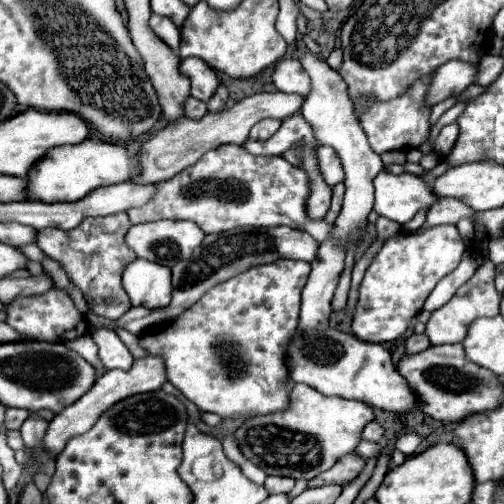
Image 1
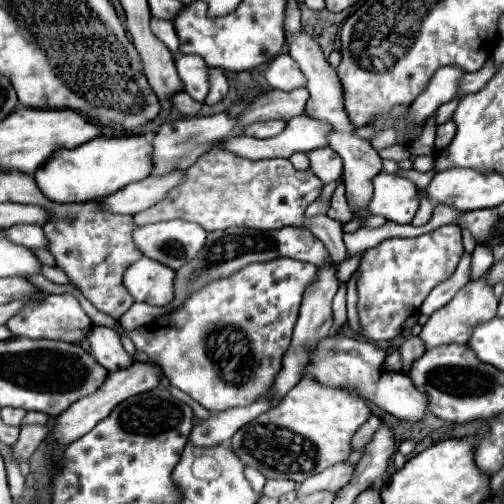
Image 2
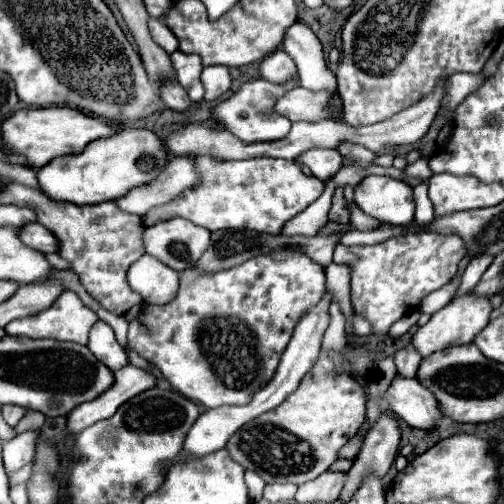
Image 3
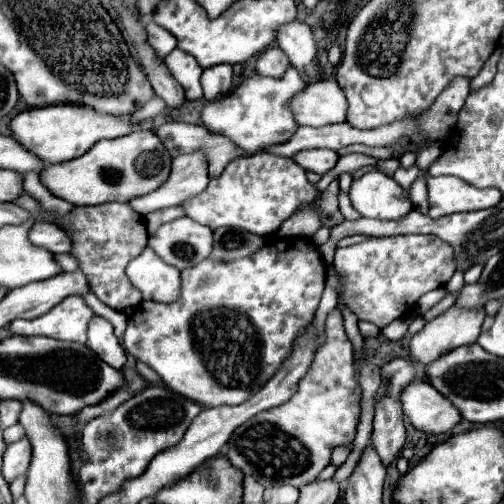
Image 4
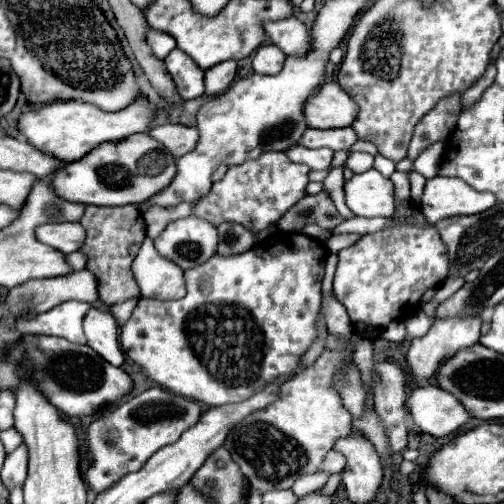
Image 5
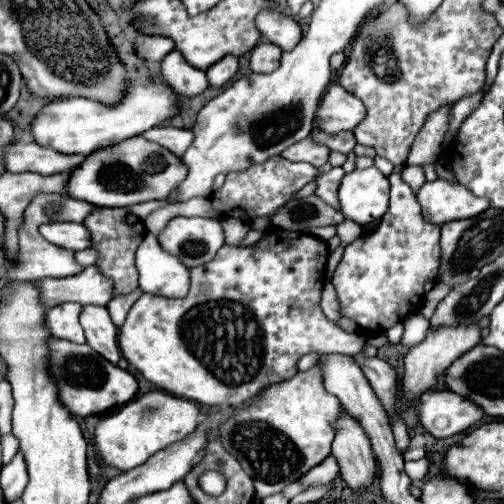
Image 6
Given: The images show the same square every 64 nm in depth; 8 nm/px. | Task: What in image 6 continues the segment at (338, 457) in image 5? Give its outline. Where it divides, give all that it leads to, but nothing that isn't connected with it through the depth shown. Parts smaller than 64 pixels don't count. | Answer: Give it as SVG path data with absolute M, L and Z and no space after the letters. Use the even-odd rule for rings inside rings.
M328 456L324 462L320 462L316 468L312 468L310 472L306 472L298 482L304 486L304 488L316 488L316 486L324 486L328 482L334 480L334 476L338 474L338 464L336 464L336 458L334 456Z

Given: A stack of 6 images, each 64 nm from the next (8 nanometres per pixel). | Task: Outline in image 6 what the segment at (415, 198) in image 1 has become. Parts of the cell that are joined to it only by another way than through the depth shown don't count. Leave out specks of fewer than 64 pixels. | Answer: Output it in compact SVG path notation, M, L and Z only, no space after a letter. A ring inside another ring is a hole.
M376 166L364 170L356 168L354 172L344 174L340 182L340 212L344 214L344 218L366 226L382 218L388 210L388 192L390 182Z

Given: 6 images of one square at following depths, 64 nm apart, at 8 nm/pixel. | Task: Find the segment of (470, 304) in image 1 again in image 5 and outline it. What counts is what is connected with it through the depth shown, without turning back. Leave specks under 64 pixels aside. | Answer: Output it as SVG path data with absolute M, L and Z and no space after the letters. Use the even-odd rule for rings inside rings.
M470 316L470 318L442 318L442 320L434 320L432 328L428 330L426 336L412 340L410 350L406 354L406 362L408 362L408 374L410 380L414 384L426 384L432 376L438 374L440 364L444 364L446 360L450 360L458 350L474 346L480 340L480 316Z

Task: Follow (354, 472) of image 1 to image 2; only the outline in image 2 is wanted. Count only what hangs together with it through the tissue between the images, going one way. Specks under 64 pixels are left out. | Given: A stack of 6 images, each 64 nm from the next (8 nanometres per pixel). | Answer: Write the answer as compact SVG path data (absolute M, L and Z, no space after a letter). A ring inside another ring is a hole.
M344 462L334 464L332 468L326 468L324 472L320 472L316 476L308 478L306 482L302 482L300 488L298 488L298 498L314 494L314 492L320 492L320 490L328 490L328 492L336 494L344 484L350 482L352 472L354 472L352 464L344 464Z

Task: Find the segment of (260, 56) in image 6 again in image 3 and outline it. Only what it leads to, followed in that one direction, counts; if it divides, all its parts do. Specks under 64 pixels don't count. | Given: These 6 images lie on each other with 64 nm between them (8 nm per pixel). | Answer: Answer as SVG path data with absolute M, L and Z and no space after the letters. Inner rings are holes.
M274 50L260 62L260 74L266 80L272 80L274 84L284 84L292 76L296 76L296 64L284 50Z

